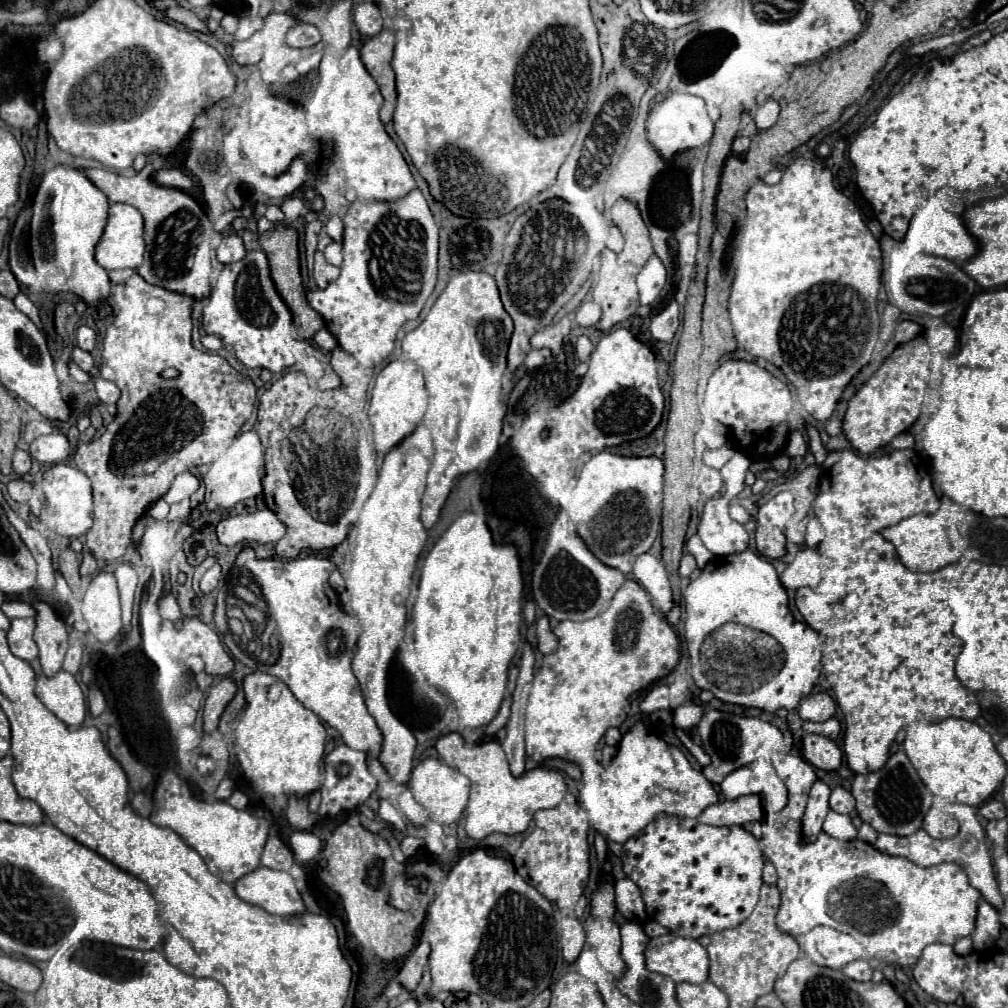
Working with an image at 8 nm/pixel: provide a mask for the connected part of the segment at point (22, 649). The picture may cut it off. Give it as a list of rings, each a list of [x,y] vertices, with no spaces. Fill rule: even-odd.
[[[14,618],[8,630],[8,646],[14,656],[22,660],[34,660],[38,656],[38,646],[32,638],[34,618]]]

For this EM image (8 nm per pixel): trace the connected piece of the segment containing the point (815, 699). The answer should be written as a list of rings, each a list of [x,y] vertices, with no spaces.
[[[816,692],[800,702],[798,712],[804,722],[824,722],[834,716],[836,702],[826,692]]]

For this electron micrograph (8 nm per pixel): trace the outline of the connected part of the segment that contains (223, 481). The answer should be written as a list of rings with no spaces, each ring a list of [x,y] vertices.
[[[256,430],[242,432],[236,436],[232,446],[202,474],[202,480],[206,484],[206,494],[216,500],[220,510],[228,512],[234,508],[236,502],[262,494],[262,476],[264,476],[262,468],[264,468],[264,446]]]

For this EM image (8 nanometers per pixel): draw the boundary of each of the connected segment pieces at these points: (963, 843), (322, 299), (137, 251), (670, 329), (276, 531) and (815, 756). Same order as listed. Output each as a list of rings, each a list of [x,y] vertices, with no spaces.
[[[950,804],[950,814],[960,822],[960,830],[954,838],[944,838],[944,840],[938,840],[938,838],[932,838],[928,836],[924,830],[916,830],[912,836],[890,836],[890,834],[880,834],[878,840],[876,840],[876,848],[880,852],[886,852],[886,854],[892,854],[892,856],[904,856],[908,858],[910,862],[918,864],[918,866],[934,866],[934,864],[942,864],[942,862],[954,862],[958,866],[964,868],[964,872],[968,874],[968,880],[970,884],[982,892],[984,900],[988,900],[988,904],[996,906],[996,910],[1002,908],[1002,896],[1000,896],[1000,890],[998,890],[998,884],[996,884],[996,878],[994,878],[994,866],[992,866],[992,858],[988,854],[988,848],[984,844],[984,830],[976,818],[976,812],[972,806],[964,806],[964,804]]]
[[[414,188],[396,202],[354,200],[344,214],[344,262],[340,278],[328,288],[308,292],[308,302],[318,310],[326,328],[336,336],[342,350],[352,354],[360,366],[378,366],[394,350],[396,332],[406,320],[418,318],[438,278],[438,226],[424,194]]]
[[[110,204],[108,224],[96,246],[96,262],[110,270],[138,268],[144,256],[144,218],[128,204]]]
[[[672,302],[664,310],[654,314],[650,324],[650,334],[660,342],[672,342],[678,326],[680,326],[680,310],[678,304]]]
[[[268,508],[246,516],[222,518],[216,526],[218,542],[224,546],[236,546],[246,542],[272,544],[286,534],[286,526]]]
[[[806,734],[802,738],[802,756],[820,770],[836,770],[842,764],[838,744],[820,734]]]

